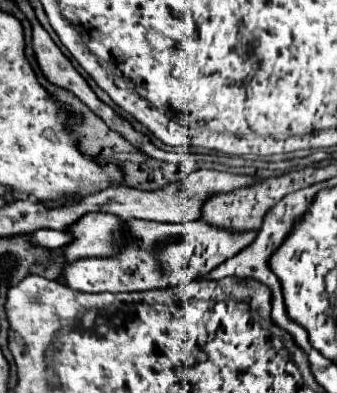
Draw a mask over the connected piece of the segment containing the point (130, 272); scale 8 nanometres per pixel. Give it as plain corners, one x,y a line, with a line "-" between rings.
128,220
126,228
134,228
134,234
142,240
140,250
122,252
122,256
114,256
114,260
76,260
64,268
66,286
80,292
114,294
182,286
210,272
210,268
216,268
222,260
228,260
254,240
254,232
246,232
246,236
226,236
226,232
218,232
218,228
210,228
210,224
202,224
200,220
184,224

